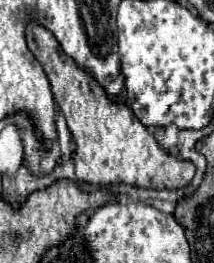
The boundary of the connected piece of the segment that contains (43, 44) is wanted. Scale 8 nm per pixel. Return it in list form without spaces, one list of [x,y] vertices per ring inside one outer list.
[[[30,21],[26,25],[26,43],[34,57],[42,63],[56,103],[64,113],[70,133],[76,141],[74,161],[78,179],[96,185],[114,185],[124,181],[148,189],[184,187],[192,181],[196,173],[194,163],[178,161],[178,157],[166,153],[156,143],[154,135],[138,121],[124,97],[116,101],[108,97],[108,93],[100,89],[100,83],[86,69],[80,69],[80,65],[76,65],[62,49],[58,49],[58,41],[52,37],[52,31]]]

